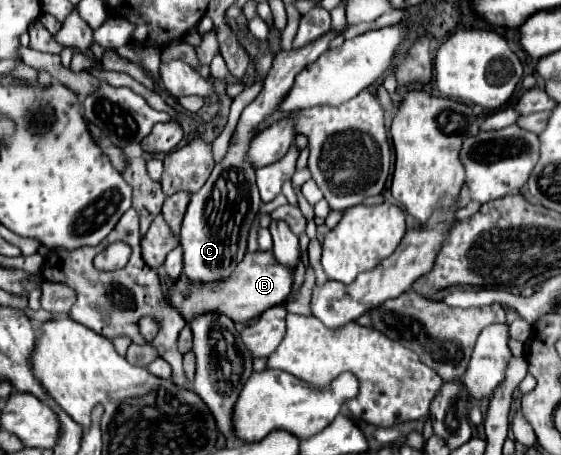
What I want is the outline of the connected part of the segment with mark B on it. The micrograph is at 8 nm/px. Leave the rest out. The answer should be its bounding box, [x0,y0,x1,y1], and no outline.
[168,251,294,323]

